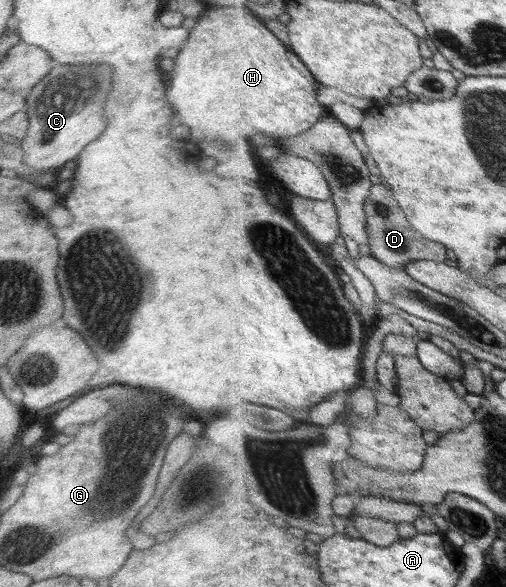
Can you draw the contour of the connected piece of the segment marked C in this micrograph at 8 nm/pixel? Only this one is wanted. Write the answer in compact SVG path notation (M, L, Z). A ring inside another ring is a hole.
M57 64L30 88L24 98L28 128L18 147L23 154L23 165L41 171L59 170L99 136L105 128L101 108L103 96L109 90L110 74L110 68L100 64Z

